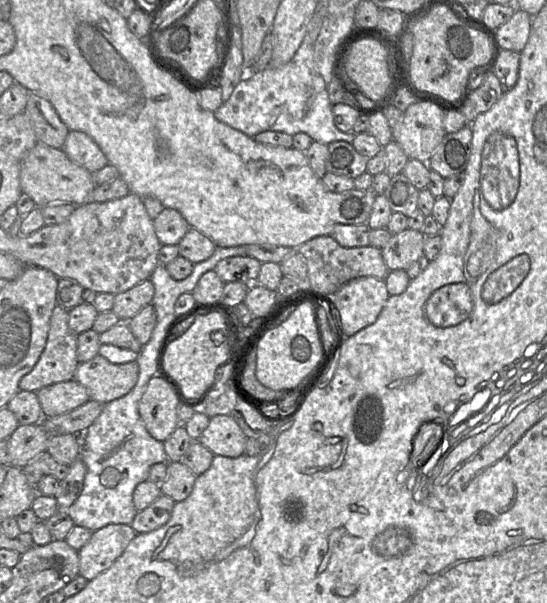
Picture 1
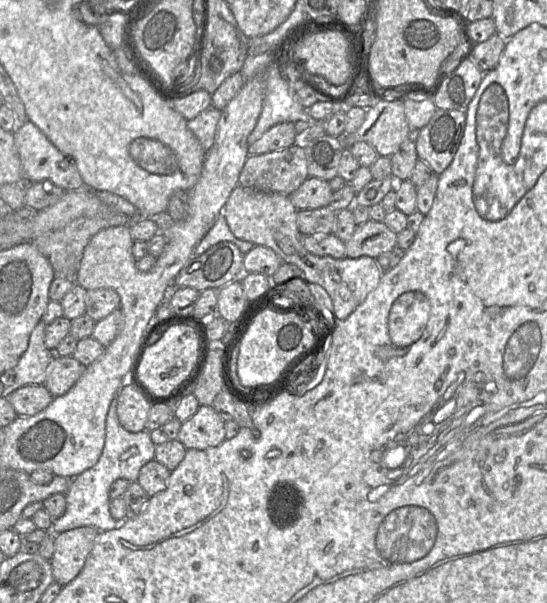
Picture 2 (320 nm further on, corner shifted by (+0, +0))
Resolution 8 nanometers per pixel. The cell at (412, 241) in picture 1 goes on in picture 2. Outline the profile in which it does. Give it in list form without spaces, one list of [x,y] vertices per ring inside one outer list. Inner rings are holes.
[[[368,220],[358,224],[352,237],[344,242],[346,257],[359,258],[369,256],[377,258],[391,252],[397,245],[397,234],[384,222]]]

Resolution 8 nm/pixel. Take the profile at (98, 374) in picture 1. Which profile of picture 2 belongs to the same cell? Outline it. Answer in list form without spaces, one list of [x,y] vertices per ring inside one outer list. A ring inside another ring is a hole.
[[[54,356],[44,386],[54,397],[62,396],[78,381],[86,367],[73,356]]]

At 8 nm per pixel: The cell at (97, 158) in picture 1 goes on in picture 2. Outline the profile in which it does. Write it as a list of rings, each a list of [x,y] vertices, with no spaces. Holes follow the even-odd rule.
[[[28,120],[23,125],[17,125],[12,132],[23,168],[24,181],[22,182],[50,180],[56,186],[66,191],[79,189],[84,186],[74,160],[62,153],[34,123]]]

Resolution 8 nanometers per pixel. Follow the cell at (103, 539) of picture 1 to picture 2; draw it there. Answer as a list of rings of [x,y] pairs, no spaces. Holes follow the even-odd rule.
[[[92,526],[54,534],[54,554],[50,560],[54,582],[64,586],[80,573],[98,534],[99,530]]]

